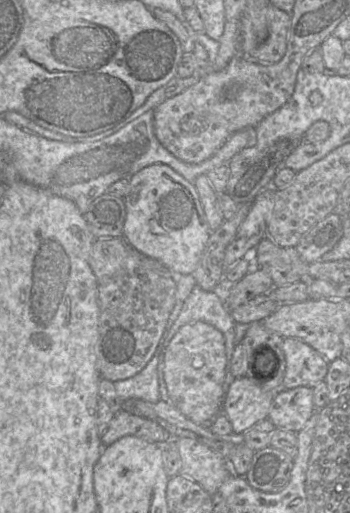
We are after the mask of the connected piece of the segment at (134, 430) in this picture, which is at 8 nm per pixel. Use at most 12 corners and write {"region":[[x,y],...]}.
{"region":[[122,408],[101,435],[109,446],[128,435],[170,440],[159,424]]}

